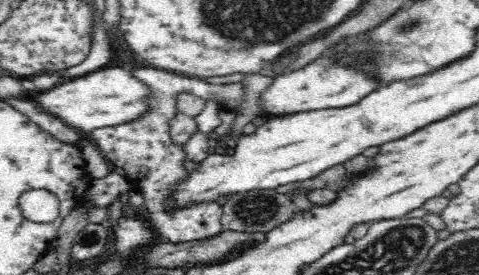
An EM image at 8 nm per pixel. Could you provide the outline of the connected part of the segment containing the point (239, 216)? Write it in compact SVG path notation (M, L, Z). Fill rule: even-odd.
M249 190L233 193L230 199L222 205L222 217L220 218L222 228L225 231L243 233L263 232L277 228L283 222L291 220L298 212L297 206L286 194L273 190Z

